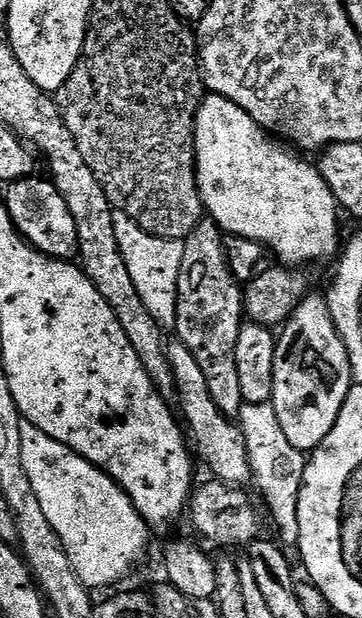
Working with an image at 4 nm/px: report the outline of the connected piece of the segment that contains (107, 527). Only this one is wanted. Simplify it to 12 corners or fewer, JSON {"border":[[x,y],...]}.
{"border":[[25,419],[24,471],[89,589],[148,543],[105,471]]}

